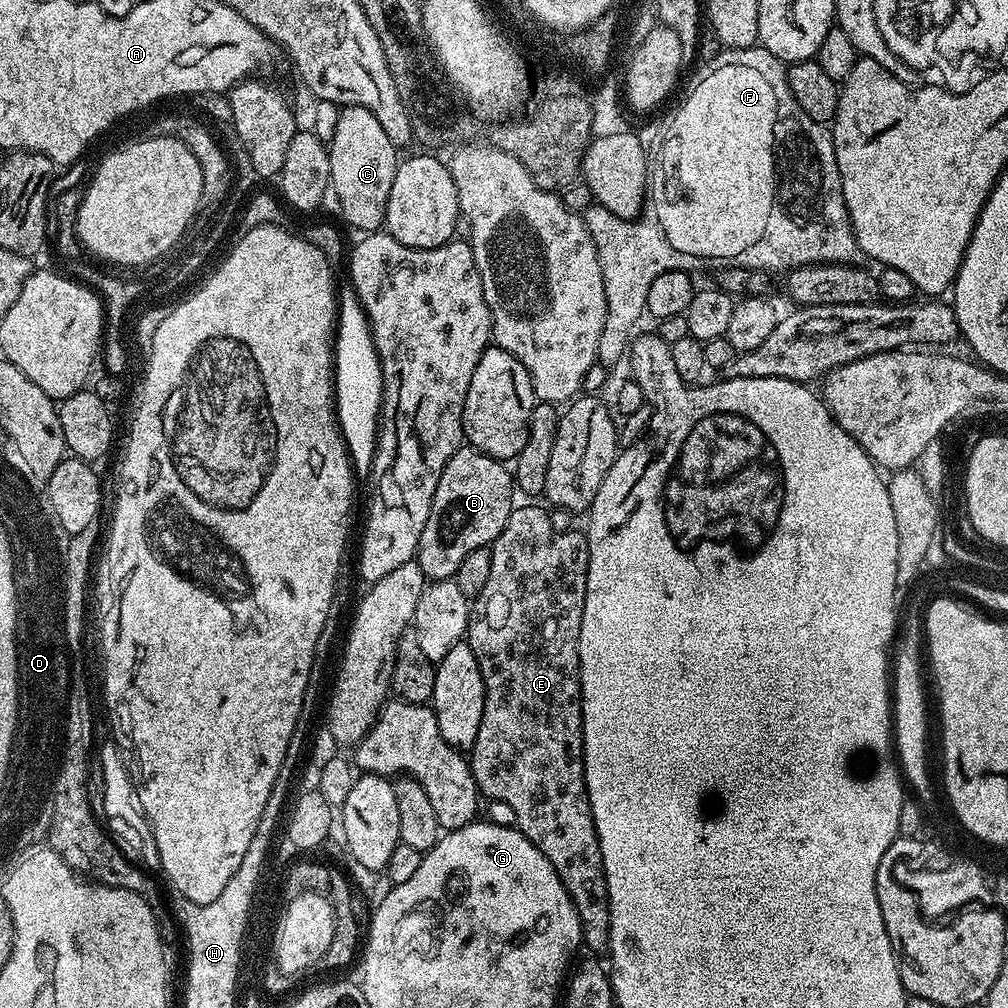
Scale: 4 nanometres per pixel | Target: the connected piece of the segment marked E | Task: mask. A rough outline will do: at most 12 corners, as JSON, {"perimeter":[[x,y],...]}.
{"perimeter":[[513,507],[466,643],[481,797],[608,946],[584,781],[590,540]]}

